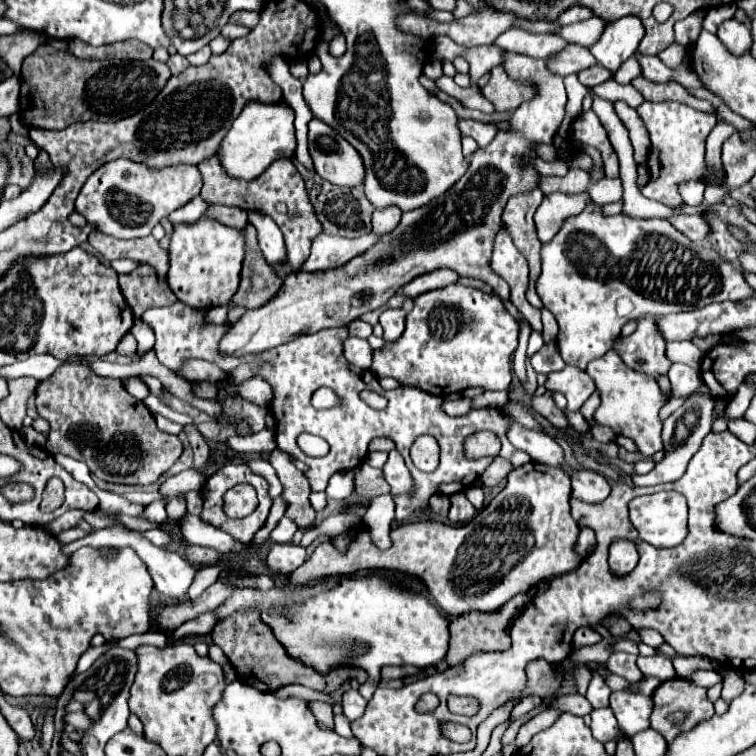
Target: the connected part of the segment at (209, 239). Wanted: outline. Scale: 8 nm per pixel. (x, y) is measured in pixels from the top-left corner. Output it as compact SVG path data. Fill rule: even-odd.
M202 217L194 223L174 223L170 233L170 269L168 285L184 305L198 311L208 311L218 305L228 305L240 283L244 261L244 229L224 225L216 219Z

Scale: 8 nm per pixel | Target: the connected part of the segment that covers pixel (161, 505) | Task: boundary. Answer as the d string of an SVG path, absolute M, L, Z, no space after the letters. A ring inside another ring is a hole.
M152 501L142 515L150 521L164 521L166 519L166 501Z

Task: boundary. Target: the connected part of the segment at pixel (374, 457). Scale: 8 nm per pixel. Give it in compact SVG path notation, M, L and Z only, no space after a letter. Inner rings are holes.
M376 451L369 452L367 454L366 462L374 468L382 469L387 459L388 459L387 452Z

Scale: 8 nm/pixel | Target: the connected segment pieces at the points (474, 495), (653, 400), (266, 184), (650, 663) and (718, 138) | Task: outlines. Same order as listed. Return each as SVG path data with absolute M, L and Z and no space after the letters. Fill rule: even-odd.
M470 487L465 495L478 511L483 508L485 496L481 487Z
M608 351L596 361L590 361L586 373L594 379L596 389L600 391L600 407L594 413L598 425L608 425L616 435L624 435L636 441L638 451L646 457L652 457L662 449L662 425L658 411L664 405L664 395L656 381L646 381L640 373L634 373L624 365L616 351Z
M218 153L210 155L206 161L202 161L198 165L198 171L202 173L202 191L200 195L208 201L208 203L218 203L218 205L230 205L230 207L240 207L244 211L262 211L268 217L272 217L286 241L286 249L288 249L288 261L290 265L300 271L306 257L310 255L310 245L314 241L314 237L296 237L296 219L302 219L302 177L296 171L296 167L292 165L290 159L278 159L274 161L260 177L246 181L246 179L234 179L226 173L226 169L222 167Z
M656 653L652 657L638 657L638 669L646 675L646 677L658 677L660 681L670 681L676 673L672 667L672 659Z
M718 121L714 125L714 129L710 131L710 135L706 139L706 159L708 159L708 165L712 169L720 169L722 167L722 163L720 163L720 147L736 131L738 129L732 123L726 123L726 121Z

